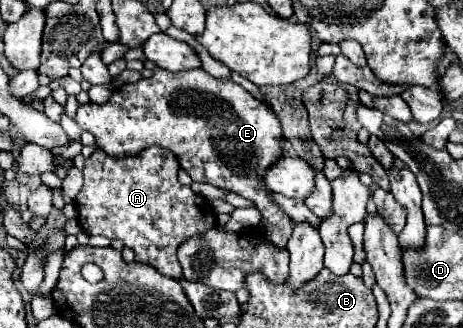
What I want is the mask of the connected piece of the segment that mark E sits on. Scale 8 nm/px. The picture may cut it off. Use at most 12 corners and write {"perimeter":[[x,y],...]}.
{"perimeter":[[203,69],[79,105],[111,157],[159,145],[193,181],[251,199],[271,243],[291,219],[263,171],[275,113]]}

